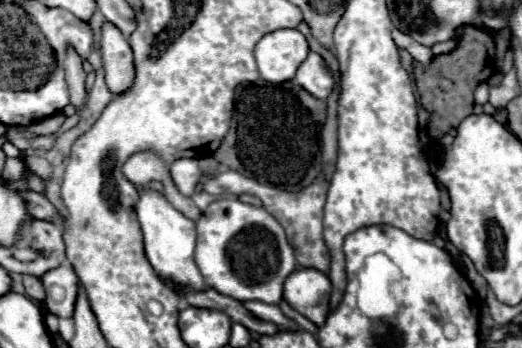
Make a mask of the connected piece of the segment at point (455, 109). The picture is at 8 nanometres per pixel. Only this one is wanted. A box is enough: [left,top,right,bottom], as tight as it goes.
[414,26,494,140]

